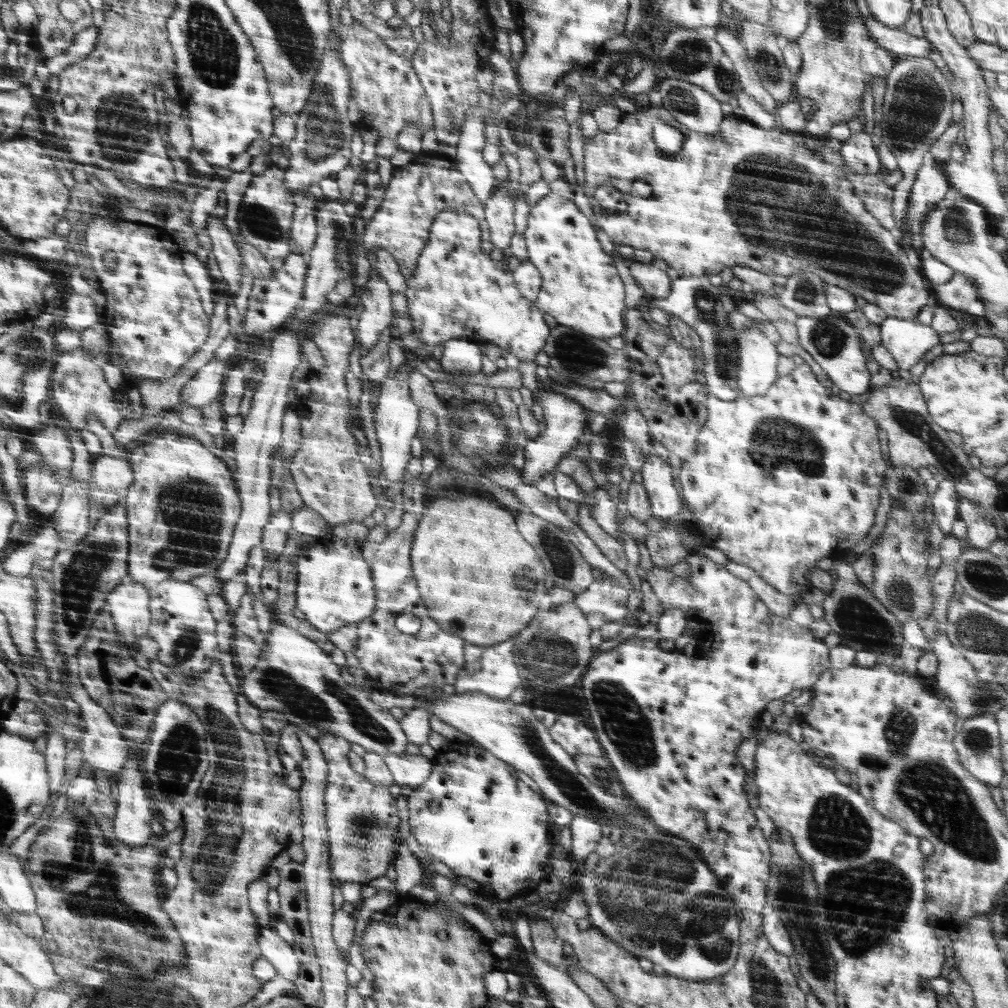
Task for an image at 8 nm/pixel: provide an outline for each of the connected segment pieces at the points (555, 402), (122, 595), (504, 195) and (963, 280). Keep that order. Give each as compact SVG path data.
M538 386L534 390L534 397L535 408L540 418L546 422L546 429L539 437L529 440L525 447L525 465L520 472L522 480L531 485L536 485L546 474L554 472L558 462L580 444L584 427L588 427L586 413L588 409L580 406L578 402L557 394L551 388L538 389Z
M126 582L112 592L106 610L114 612L114 620L118 620L122 644L132 646L146 634L151 618L148 600L148 590L138 582Z
M508 184L497 186L496 192L485 202L485 220L489 225L493 246L506 253L515 233L515 203L510 198Z
M956 272L945 283L934 285L934 296L939 306L965 311L971 315L982 315L977 286L963 272Z

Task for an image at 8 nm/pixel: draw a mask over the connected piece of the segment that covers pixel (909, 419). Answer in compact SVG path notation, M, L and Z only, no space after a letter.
M893 379L882 388L870 388L870 394L862 405L862 411L872 418L888 437L889 463L893 466L911 466L924 468L929 464L936 466L938 477L952 481L956 494L961 498L979 503L984 509L995 510L998 495L1001 493L999 483L992 477L986 477L978 468L972 467L969 456L962 447L955 446L942 429L928 414L926 400L918 384L908 384L904 379Z

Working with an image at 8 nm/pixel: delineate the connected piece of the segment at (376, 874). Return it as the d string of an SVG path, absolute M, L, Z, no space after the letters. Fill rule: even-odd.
M326 733L317 741L327 762L323 799L329 844L328 864L334 884L371 882L385 876L388 868L394 866L402 844L398 833L400 818L396 812L396 800L386 787L375 785L352 767L349 740Z

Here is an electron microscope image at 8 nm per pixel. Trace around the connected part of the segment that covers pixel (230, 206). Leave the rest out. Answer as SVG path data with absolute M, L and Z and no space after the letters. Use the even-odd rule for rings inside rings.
M248 168L242 172L233 173L227 178L228 182L226 182L226 188L223 190L227 198L227 211L223 218L223 223L228 230L231 230L231 234L239 233L239 220L237 216L243 196L246 190L248 190L253 176L254 174Z

